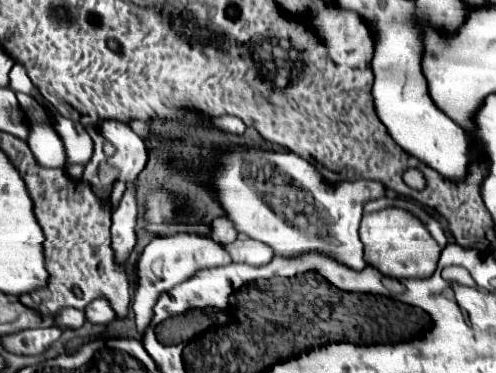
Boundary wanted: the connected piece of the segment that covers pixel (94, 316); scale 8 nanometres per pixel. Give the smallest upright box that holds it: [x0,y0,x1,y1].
[84,299,115,325]

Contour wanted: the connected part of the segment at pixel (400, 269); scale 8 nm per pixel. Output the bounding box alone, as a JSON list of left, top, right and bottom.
[359,207,441,279]

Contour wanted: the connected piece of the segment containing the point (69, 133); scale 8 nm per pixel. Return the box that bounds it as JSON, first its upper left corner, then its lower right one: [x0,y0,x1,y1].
[55,117,93,165]

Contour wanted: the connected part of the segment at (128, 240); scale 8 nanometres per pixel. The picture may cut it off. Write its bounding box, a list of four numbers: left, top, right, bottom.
[111,181,139,261]

